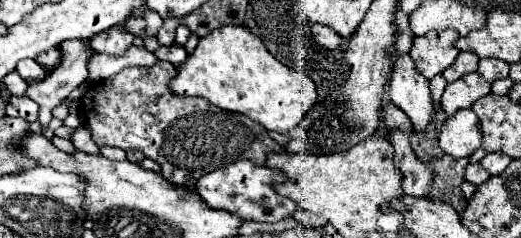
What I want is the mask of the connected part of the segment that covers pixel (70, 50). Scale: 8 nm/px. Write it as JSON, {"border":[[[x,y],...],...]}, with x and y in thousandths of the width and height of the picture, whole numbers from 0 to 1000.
{"border":[[[152,164],[121,172],[117,197],[121,265],[79,349],[52,366],[52,408],[75,433],[79,534],[94,525],[94,508],[102,500],[98,466],[113,450],[121,416],[167,332],[167,248],[179,231],[175,197]]]}

